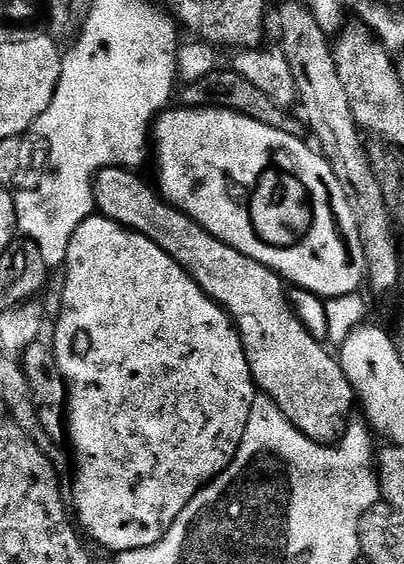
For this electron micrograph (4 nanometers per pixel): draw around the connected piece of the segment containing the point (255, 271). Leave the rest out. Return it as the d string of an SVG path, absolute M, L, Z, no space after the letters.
M105 168L95 174L93 191L98 215L122 224L124 228L141 234L167 254L197 282L198 286L215 303L231 316L239 331L242 349L249 362L250 374L260 393L267 395L278 409L289 418L295 428L311 440L319 443L336 443L345 433L352 406L355 406L354 390L345 376L339 360L320 345L320 339L309 334L290 303L282 277L271 268L262 266L255 259L241 254L231 244L223 243L197 226L184 212L177 210L163 199L154 187L151 188L134 171L125 168Z

